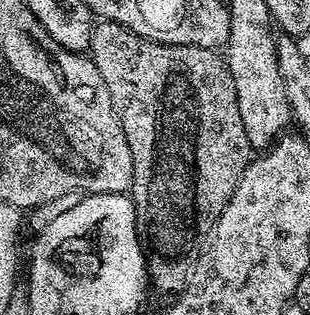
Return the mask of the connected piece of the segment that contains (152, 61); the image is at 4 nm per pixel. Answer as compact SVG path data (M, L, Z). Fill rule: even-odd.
M100 20L93 27L90 55L110 90L112 105L114 110L120 114L120 125L126 134L126 142L130 146L130 158L132 159L130 195L132 203L136 206L136 227L141 241L146 245L149 253L151 253L150 251L153 252L153 256L149 255L146 260L151 287L155 291L157 288L160 292L179 294L188 285L188 276L192 273L194 262L205 247L212 229L216 227L222 210L226 210L226 202L230 202L241 174L244 173L246 166L254 158L253 146L246 138L246 126L242 126L242 114L238 114L238 94L234 86L234 78L228 69L228 61L219 51L210 48L194 46L193 44L159 44L153 40L147 40L112 20Z

